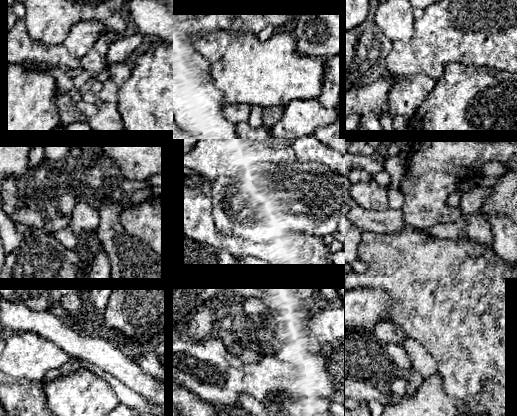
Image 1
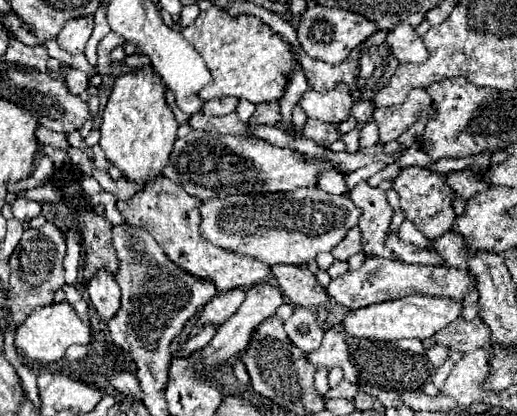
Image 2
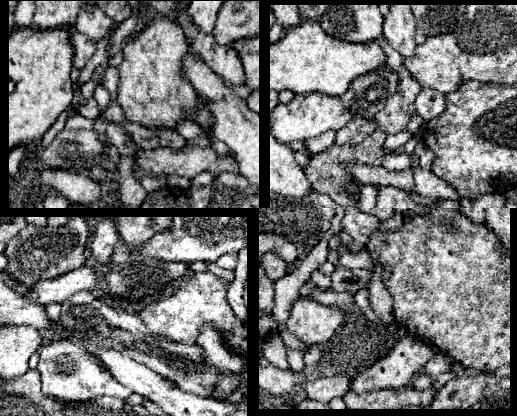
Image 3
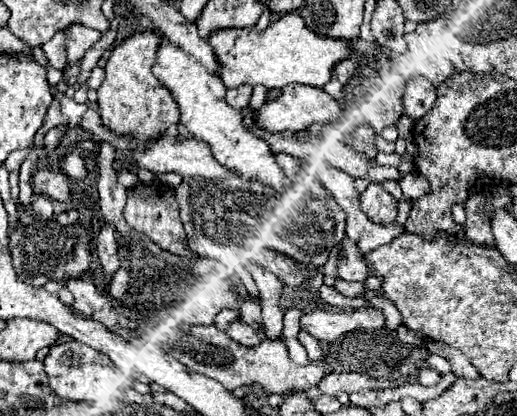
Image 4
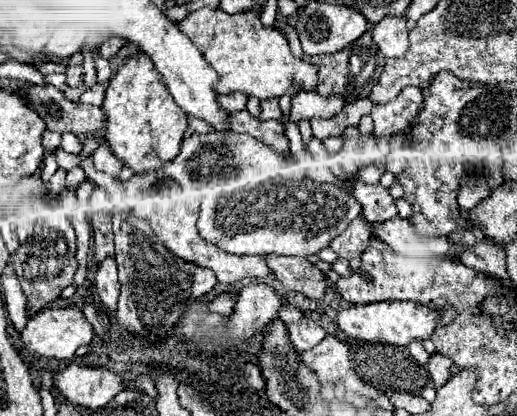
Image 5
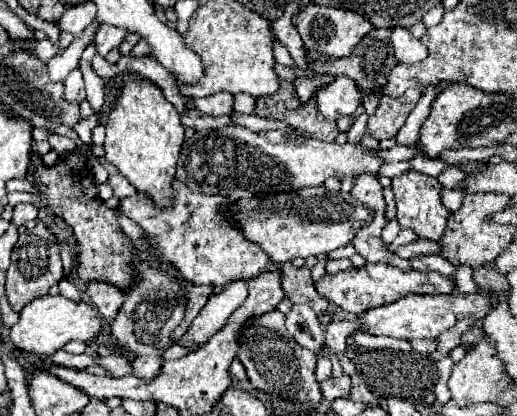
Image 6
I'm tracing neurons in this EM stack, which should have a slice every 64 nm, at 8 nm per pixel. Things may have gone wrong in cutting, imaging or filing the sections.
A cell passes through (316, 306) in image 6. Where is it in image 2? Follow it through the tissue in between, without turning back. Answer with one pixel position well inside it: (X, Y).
(299, 284)

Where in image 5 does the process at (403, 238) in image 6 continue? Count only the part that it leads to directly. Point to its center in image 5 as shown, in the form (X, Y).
(438, 246)

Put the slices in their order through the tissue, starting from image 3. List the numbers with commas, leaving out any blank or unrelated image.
3, 4, 1, 5, 2, 6

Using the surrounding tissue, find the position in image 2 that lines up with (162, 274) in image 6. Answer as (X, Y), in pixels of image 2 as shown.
(162, 279)

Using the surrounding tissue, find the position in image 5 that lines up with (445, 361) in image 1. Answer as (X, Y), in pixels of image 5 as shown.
(472, 367)

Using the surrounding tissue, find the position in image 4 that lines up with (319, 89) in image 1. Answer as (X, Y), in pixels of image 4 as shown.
(324, 76)

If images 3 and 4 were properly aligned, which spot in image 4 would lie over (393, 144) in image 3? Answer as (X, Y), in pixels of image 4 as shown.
(385, 137)

